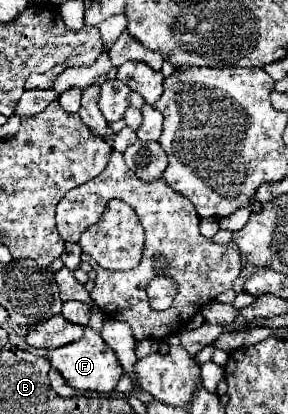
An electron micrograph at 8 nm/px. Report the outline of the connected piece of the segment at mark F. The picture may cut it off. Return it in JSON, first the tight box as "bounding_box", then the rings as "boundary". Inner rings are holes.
{"bounding_box":[48,327,122,393],"boundary":[[[90,327],[84,329],[84,335],[80,341],[74,341],[72,345],[64,345],[60,349],[52,349],[48,353],[50,353],[48,359],[50,359],[52,367],[56,367],[62,373],[62,377],[66,379],[66,383],[78,391],[112,393],[122,377],[122,367],[118,363],[116,353],[112,351],[112,347],[108,347],[104,343],[100,333]]]}

